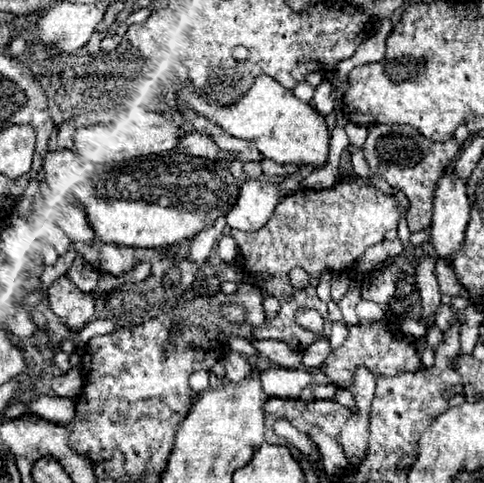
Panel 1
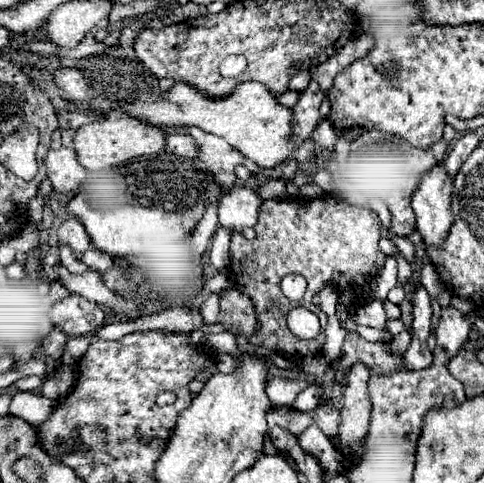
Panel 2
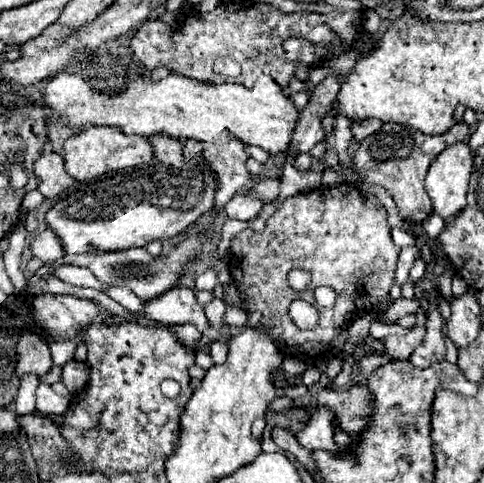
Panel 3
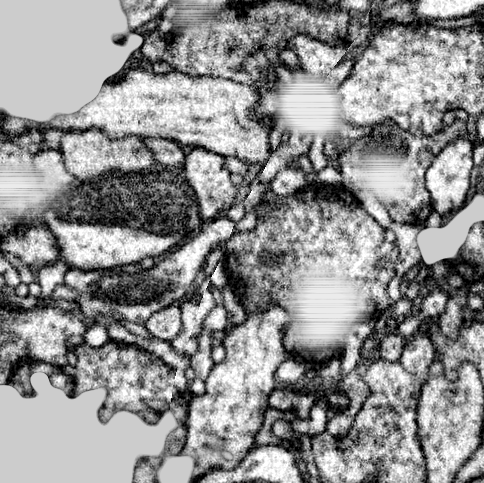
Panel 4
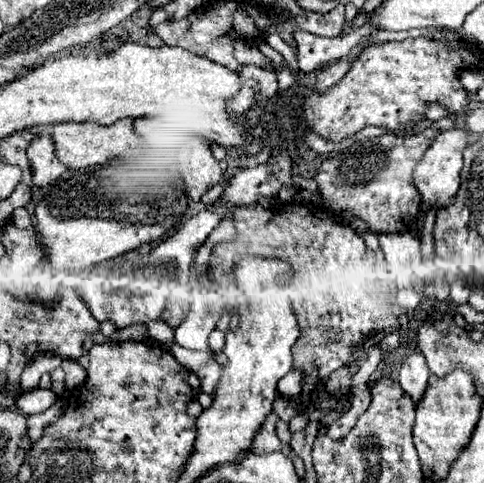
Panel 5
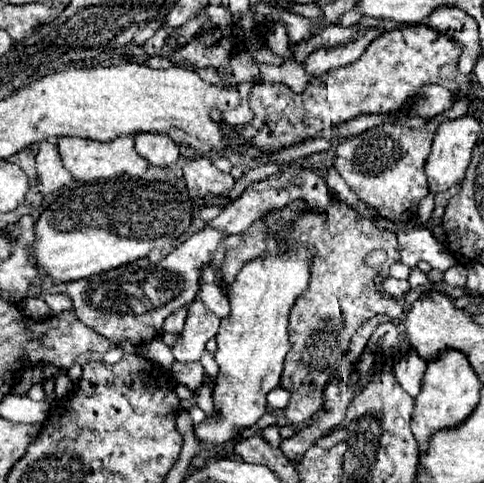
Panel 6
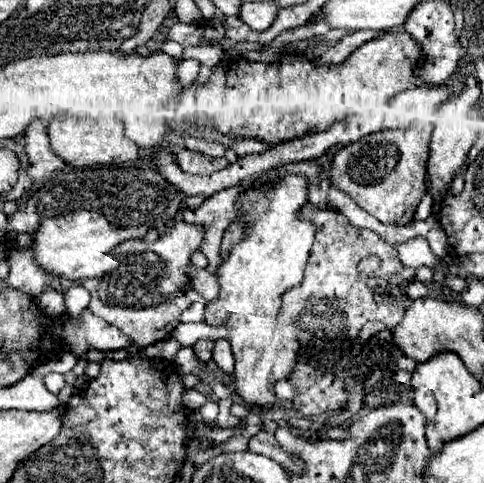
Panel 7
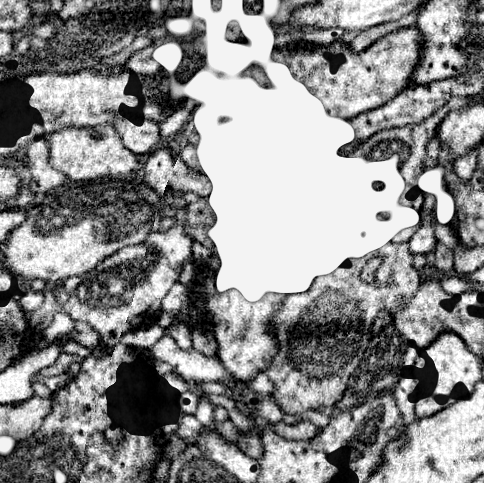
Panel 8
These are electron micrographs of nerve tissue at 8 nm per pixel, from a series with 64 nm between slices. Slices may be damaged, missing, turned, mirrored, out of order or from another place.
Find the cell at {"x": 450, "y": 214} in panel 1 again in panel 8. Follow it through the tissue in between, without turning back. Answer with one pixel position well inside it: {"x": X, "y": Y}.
{"x": 462, "y": 131}

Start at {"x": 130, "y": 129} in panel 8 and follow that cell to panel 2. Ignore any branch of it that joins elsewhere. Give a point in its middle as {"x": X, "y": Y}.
{"x": 183, "y": 145}

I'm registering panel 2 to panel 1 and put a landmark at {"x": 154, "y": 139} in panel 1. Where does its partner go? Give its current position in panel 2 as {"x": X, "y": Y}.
{"x": 149, "y": 143}

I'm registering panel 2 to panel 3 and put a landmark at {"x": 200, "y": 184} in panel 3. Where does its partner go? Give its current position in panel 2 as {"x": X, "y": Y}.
{"x": 189, "y": 188}

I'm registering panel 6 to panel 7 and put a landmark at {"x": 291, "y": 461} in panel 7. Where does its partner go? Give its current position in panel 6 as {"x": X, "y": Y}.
{"x": 275, "y": 468}

